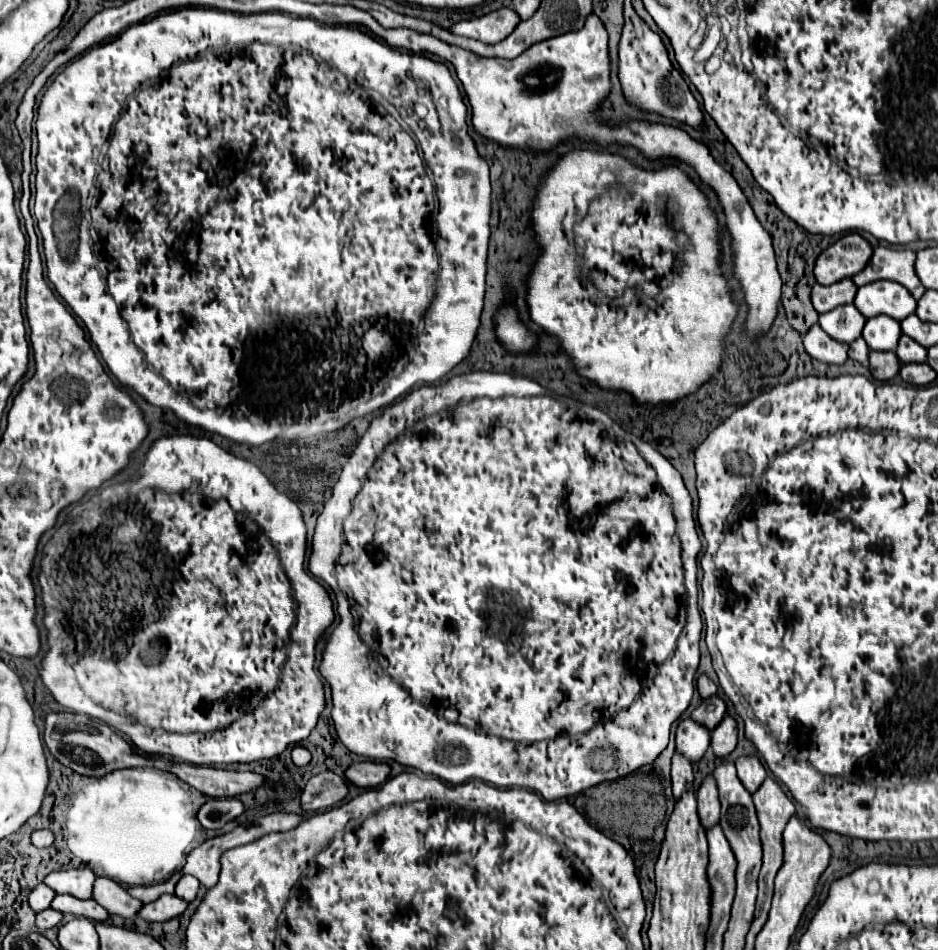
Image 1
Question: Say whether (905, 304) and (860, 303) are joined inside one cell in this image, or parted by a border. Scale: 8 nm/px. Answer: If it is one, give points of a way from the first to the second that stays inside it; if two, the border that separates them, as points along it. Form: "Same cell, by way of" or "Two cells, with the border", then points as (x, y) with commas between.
Same cell, by way of (902, 307), (875, 309)

